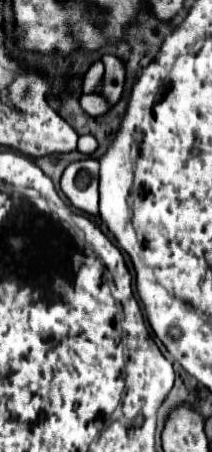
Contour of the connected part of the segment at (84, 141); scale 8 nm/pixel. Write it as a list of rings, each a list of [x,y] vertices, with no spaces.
[[[80,136],[78,140],[78,150],[82,154],[92,154],[98,148],[98,142],[93,136]]]

